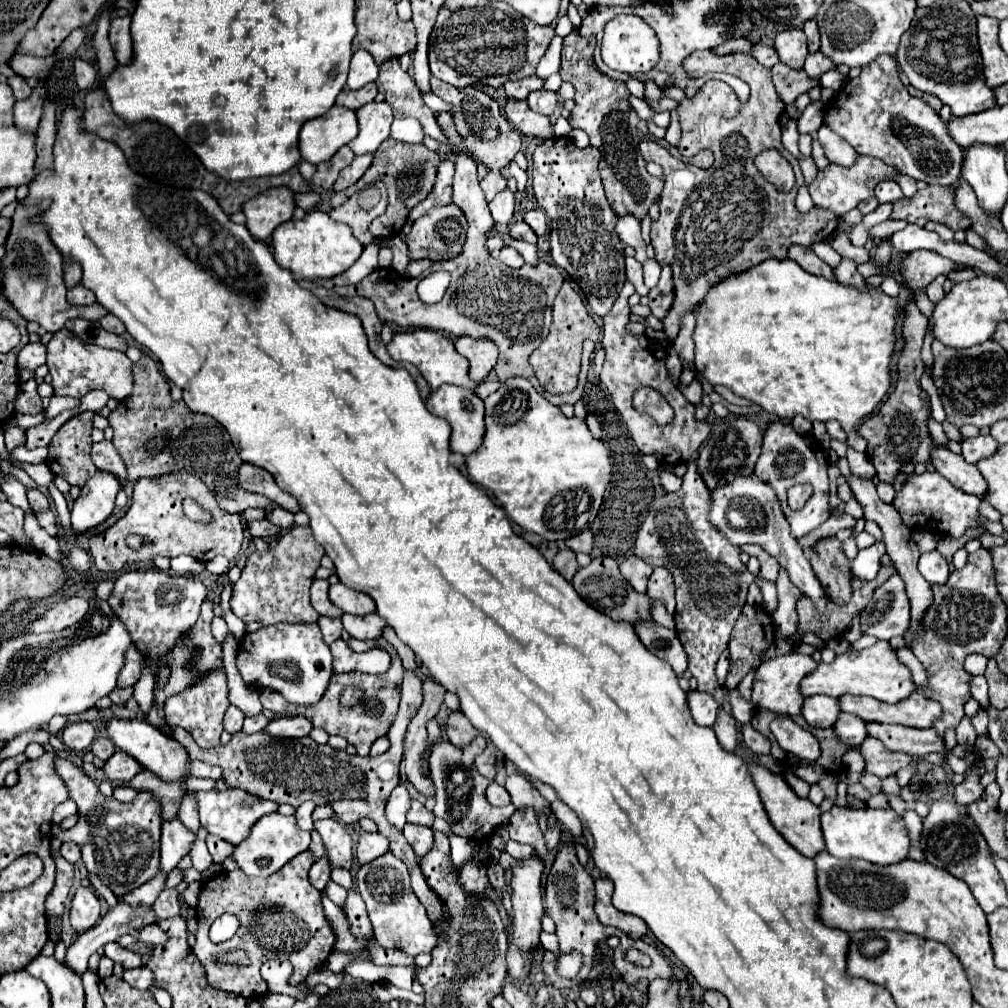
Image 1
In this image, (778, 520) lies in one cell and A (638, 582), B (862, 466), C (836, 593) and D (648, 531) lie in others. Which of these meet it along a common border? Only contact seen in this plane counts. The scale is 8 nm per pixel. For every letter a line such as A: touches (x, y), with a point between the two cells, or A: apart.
A: apart
B: apart
C: touches (817, 577)
D: touches (715, 526)

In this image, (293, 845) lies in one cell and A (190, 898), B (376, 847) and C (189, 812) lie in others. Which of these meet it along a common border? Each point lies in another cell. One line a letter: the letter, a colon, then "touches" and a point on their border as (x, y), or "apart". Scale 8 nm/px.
A: apart
B: apart
C: apart

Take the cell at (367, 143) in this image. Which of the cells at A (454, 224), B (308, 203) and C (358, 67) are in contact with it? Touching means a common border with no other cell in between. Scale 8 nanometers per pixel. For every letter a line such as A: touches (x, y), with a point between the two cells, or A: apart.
A: apart
B: apart
C: apart

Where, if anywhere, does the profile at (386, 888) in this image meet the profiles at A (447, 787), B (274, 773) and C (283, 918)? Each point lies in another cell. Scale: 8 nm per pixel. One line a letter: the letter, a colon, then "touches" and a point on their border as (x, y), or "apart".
A: apart
B: touches (413, 889)
C: apart

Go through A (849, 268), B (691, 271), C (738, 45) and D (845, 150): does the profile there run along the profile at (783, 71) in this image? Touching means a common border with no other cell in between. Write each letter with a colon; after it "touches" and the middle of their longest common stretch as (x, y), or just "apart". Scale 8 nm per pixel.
A: apart
B: touches (775, 88)
C: apart
D: apart

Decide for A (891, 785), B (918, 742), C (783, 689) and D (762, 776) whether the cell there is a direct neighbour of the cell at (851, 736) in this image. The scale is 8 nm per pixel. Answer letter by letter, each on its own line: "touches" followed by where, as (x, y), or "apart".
A: apart
B: touches (865, 729)
C: apart
D: apart

